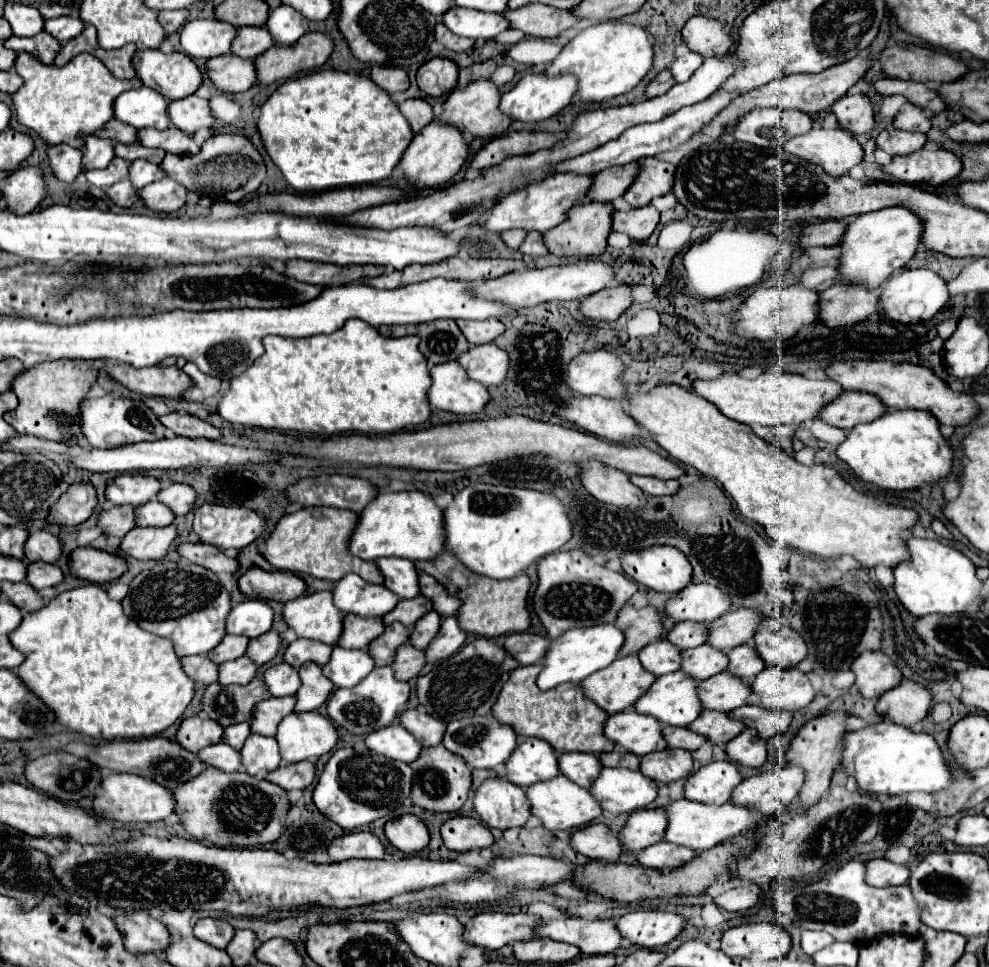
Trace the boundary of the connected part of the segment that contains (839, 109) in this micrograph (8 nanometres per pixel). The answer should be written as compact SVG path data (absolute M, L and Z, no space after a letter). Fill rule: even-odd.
M846 94L834 102L832 112L840 128L852 134L870 132L874 126L874 104L866 94Z

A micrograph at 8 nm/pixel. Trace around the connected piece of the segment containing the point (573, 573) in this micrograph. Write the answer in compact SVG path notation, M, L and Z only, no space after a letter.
M582 550L554 552L538 562L538 588L534 592L534 610L540 616L550 640L562 636L570 628L614 624L624 604L638 592L638 584L606 566L596 564Z

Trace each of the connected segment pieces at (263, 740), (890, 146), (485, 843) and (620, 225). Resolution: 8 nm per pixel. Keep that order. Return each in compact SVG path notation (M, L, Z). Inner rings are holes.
M250 734L250 740L246 740L242 752L242 764L246 764L246 772L256 774L258 770L276 770L282 762L280 746L274 738Z
M882 130L876 138L876 146L888 152L890 156L906 156L912 154L914 150L922 148L926 142L926 134L922 132L904 132L904 130Z
M454 816L442 824L442 840L450 850L466 852L470 848L490 848L494 836L480 820L470 816Z
M648 204L642 208L632 208L628 212L614 212L612 230L628 234L630 238L634 238L634 242L644 242L658 226L658 220L660 212L652 204Z

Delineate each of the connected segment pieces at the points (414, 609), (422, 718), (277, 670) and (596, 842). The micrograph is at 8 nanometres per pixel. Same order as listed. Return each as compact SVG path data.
M416 596L412 600L400 600L392 612L388 612L386 616L382 616L382 620L384 620L384 624L402 622L406 628L410 628L422 616L426 616L430 610L432 610L430 600L426 600L426 596Z
M404 710L400 716L400 724L416 736L416 740L424 746L438 746L446 732L446 722L438 720L430 714L420 714L418 710Z
M286 662L270 666L264 672L264 680L272 696L294 696L302 684L298 670Z
M590 824L572 834L570 846L592 860L616 862L622 854L626 854L618 832L610 830L606 824Z

